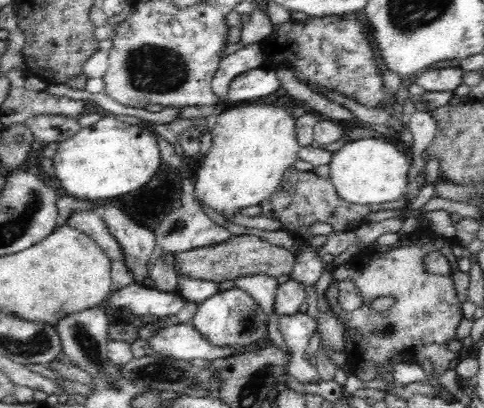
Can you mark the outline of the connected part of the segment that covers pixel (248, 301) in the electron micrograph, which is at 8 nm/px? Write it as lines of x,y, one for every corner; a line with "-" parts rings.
237,287
219,291
209,299
198,302
191,324
201,336
207,338
209,344
215,347
255,347
259,339
268,335
266,312
246,291

